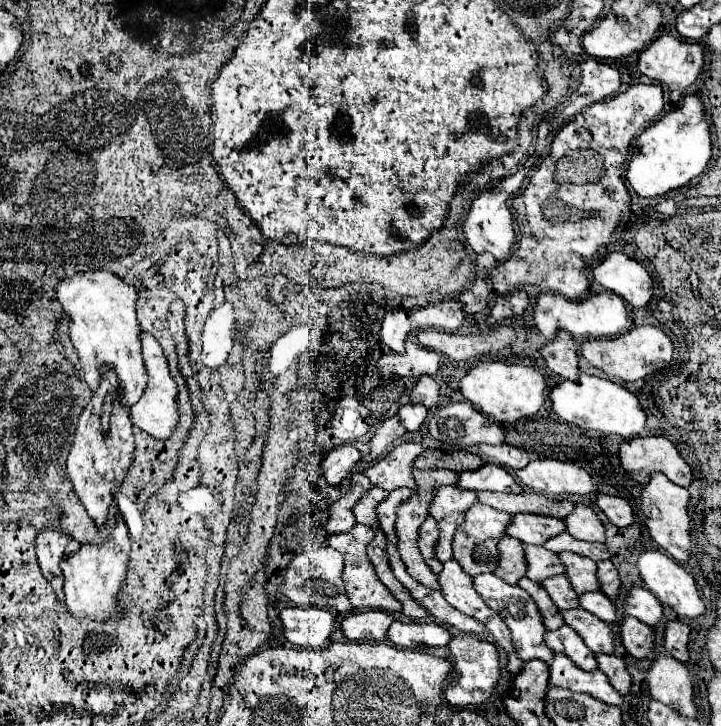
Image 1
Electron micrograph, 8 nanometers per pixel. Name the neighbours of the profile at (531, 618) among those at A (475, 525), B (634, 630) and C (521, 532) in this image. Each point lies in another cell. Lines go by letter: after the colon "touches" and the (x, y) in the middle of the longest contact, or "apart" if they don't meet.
A: touches (482, 572)
B: apart
C: apart

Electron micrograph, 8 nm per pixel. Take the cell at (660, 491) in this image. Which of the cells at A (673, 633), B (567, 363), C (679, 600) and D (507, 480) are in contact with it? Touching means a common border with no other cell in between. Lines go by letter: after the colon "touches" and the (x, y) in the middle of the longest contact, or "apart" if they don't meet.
A: apart
B: apart
C: touches (671, 556)
D: apart

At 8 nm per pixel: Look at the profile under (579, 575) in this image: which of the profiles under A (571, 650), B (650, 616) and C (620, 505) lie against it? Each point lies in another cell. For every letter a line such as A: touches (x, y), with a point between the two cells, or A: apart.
A: apart
B: apart
C: apart

